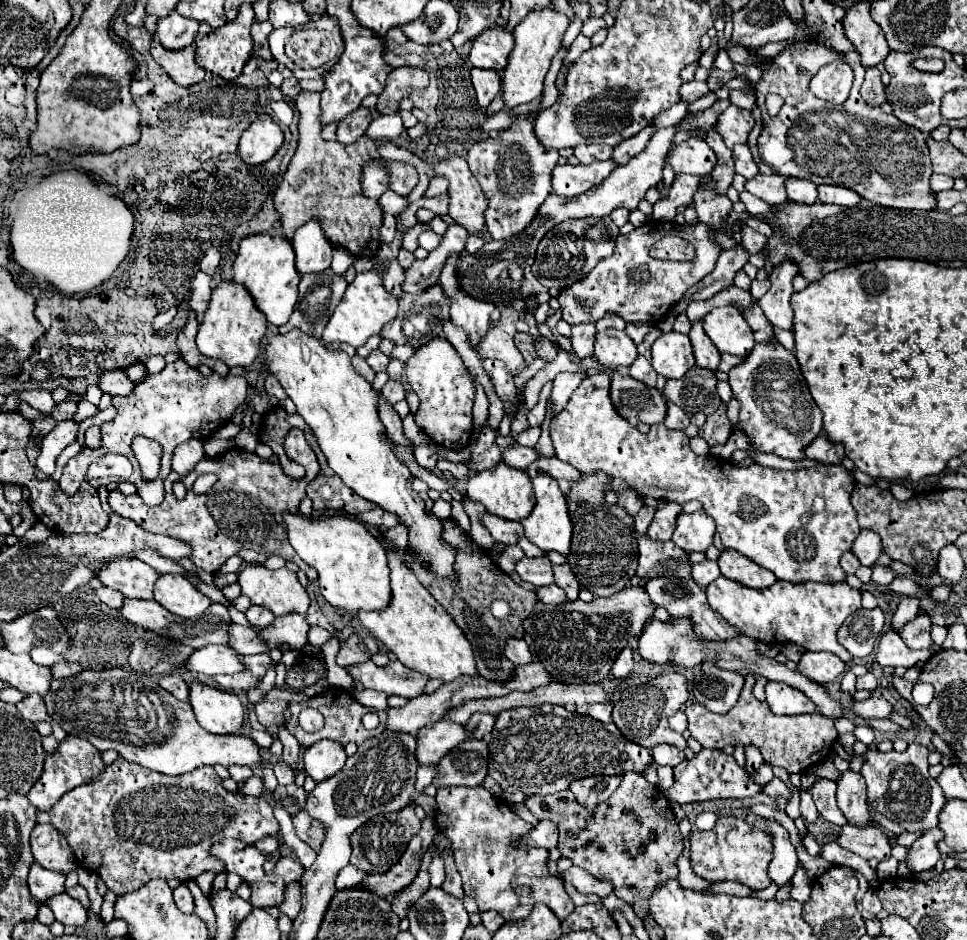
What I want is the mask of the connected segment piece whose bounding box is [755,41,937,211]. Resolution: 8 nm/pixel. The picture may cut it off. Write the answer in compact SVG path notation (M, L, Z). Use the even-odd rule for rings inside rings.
M815 41L791 43L783 53L773 57L769 71L763 73L761 83L755 87L757 107L761 109L765 123L757 141L759 157L775 173L811 179L815 185L843 185L881 207L935 211L935 193L929 187L933 169L925 143L927 137L919 129L903 125L895 115L887 115L861 99L859 89L865 69L859 61L859 53L847 51L843 55L855 73L855 83L851 87L851 97L841 103L841 109L817 99L809 91L809 81L819 67L829 65L829 61L837 61L839 57L839 53ZM799 67L807 67L807 71L799 73ZM769 93L777 93L785 99L775 117L767 115L765 97Z

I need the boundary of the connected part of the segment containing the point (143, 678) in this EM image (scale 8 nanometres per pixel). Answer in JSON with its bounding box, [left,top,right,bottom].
[43,669,261,775]

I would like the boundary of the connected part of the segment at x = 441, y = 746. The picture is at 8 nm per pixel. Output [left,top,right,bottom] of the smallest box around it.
[415,719,469,765]

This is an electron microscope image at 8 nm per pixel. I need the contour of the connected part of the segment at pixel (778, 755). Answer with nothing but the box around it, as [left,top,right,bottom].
[685,675,837,773]

